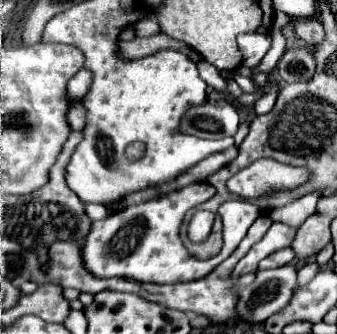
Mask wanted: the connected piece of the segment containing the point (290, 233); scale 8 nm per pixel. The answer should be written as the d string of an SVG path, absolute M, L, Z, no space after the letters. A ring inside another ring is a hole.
M273 223L273 225L269 227L269 231L265 233L265 237L263 237L259 243L255 243L255 245L249 249L249 253L237 263L233 275L235 275L235 277L241 277L241 275L245 275L245 273L257 271L257 263L259 263L263 257L267 257L267 255L271 255L271 253L275 253L275 251L279 251L279 249L289 247L291 241L293 241L293 237L295 237L295 233L297 233L297 229L293 229L293 227L287 227L287 225L283 225L283 223Z

